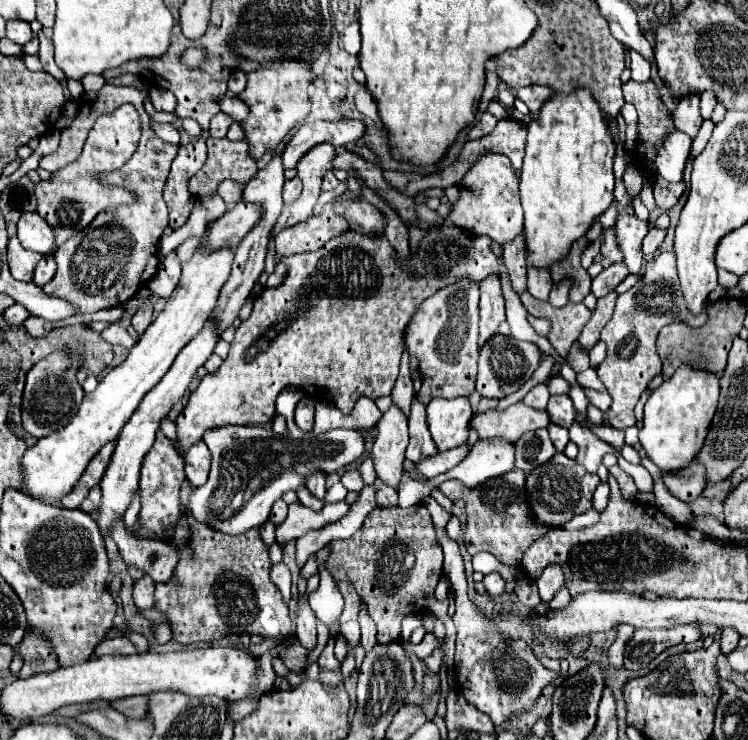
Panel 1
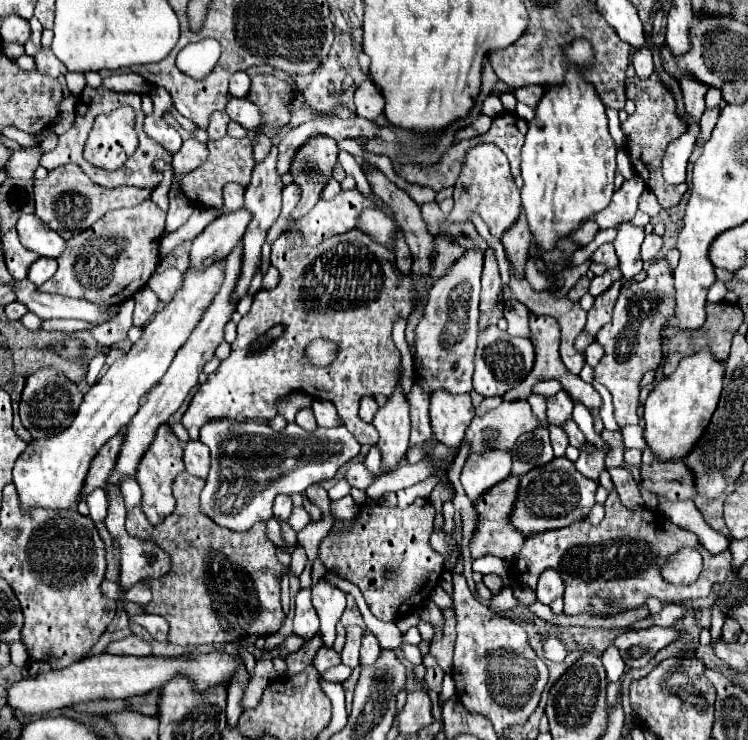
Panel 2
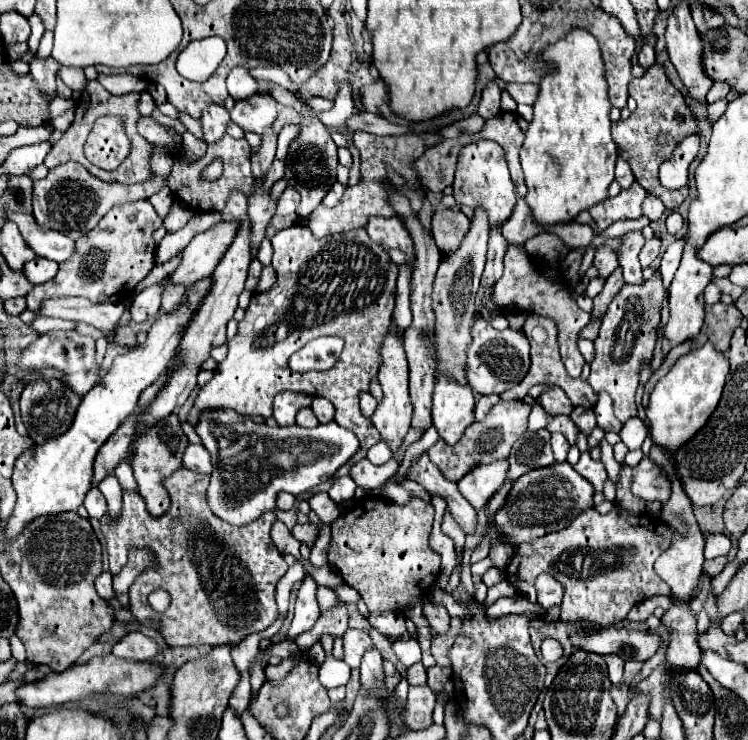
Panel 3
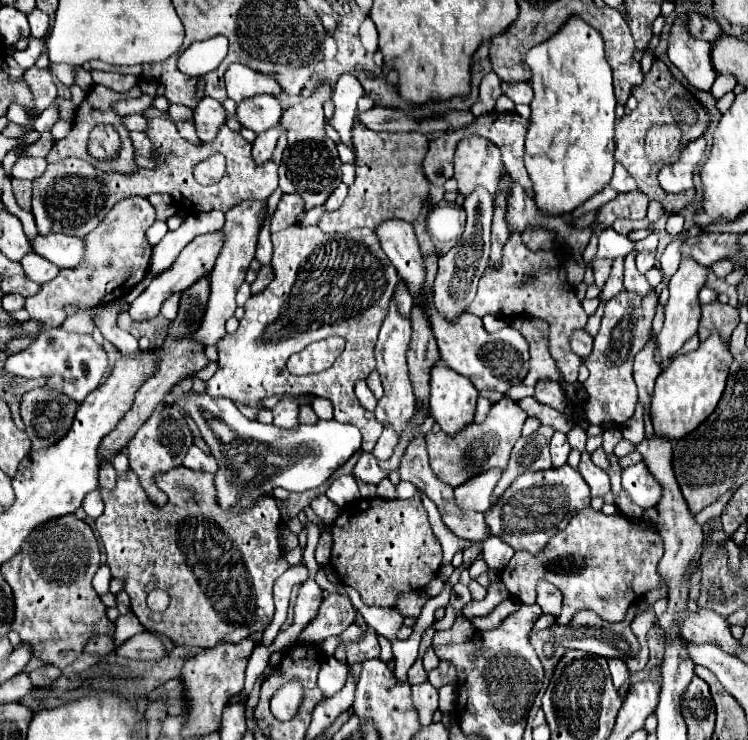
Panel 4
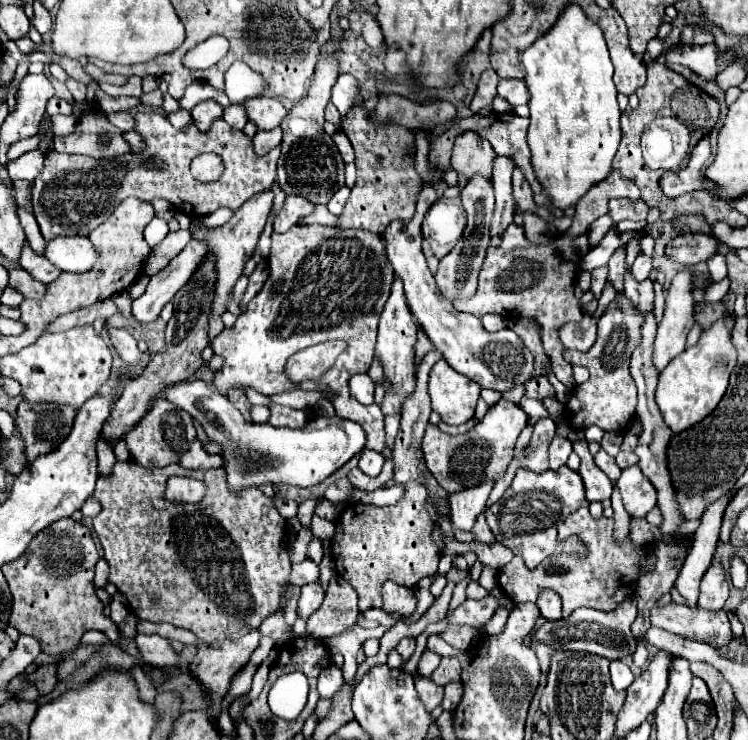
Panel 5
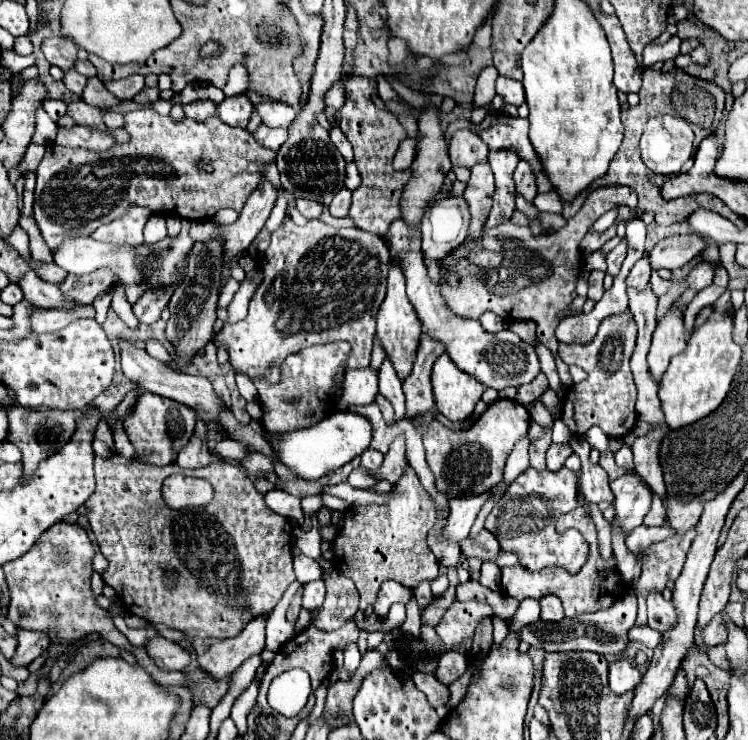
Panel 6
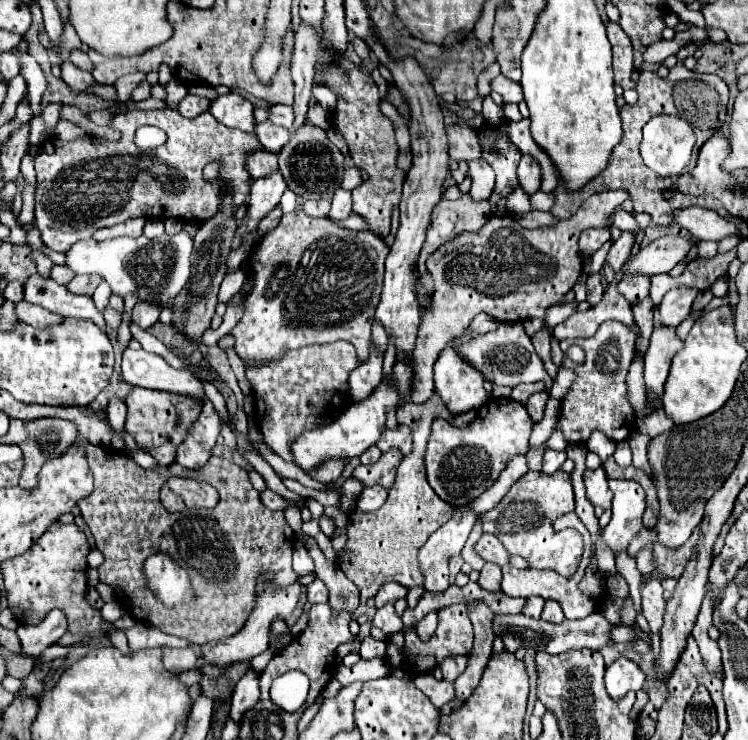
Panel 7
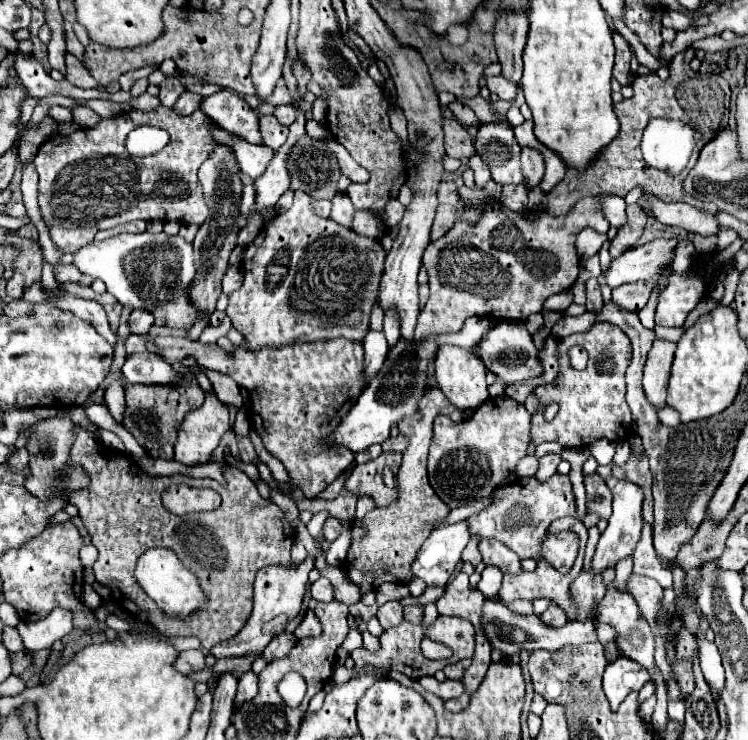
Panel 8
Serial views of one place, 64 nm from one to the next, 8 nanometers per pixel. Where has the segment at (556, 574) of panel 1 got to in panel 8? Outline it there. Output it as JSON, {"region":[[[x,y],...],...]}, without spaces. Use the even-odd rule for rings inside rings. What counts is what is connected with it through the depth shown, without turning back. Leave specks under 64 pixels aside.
{"region":[[[550,604],[548,610],[540,618],[544,620],[544,624],[552,624],[556,628],[560,628],[560,626],[564,626],[568,622],[566,616],[564,616],[564,612],[562,612],[562,608],[558,608],[556,604]]]}

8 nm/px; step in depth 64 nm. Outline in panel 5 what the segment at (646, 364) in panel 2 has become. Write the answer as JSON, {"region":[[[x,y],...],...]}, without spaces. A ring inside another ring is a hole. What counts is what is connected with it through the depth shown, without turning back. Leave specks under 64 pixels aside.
{"region":[[[622,296],[616,300],[616,304],[610,304],[610,308],[600,318],[598,338],[588,352],[566,350],[566,360],[586,366],[590,370],[588,382],[576,386],[574,394],[570,396],[566,404],[570,426],[588,428],[590,424],[596,424],[606,432],[628,430],[628,424],[632,422],[636,414],[636,384],[630,376],[628,366],[630,366],[630,356],[634,348],[642,340],[642,334],[640,334],[642,324],[644,324],[644,318],[640,310],[626,296]]]}

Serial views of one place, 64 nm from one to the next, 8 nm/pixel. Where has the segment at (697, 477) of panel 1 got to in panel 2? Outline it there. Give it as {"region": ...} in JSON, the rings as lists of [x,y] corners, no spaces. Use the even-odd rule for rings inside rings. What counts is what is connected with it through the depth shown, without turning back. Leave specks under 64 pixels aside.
{"region":[[[658,462],[650,466],[640,466],[644,476],[644,486],[656,494],[664,494],[668,500],[694,500],[696,486],[694,474],[680,462]]]}

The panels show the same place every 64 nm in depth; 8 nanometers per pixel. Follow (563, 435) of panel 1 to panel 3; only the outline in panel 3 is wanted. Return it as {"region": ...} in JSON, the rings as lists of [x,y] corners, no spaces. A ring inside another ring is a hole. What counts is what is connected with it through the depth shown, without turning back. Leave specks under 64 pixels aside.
{"region":[[[552,434],[552,452],[554,452],[556,462],[566,460],[568,448],[570,448],[570,444],[568,444],[568,440],[562,434]]]}

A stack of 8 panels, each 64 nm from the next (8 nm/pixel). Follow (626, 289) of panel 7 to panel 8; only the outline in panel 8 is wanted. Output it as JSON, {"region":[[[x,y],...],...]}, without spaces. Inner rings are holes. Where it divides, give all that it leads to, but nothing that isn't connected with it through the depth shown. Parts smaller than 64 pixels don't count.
{"region":[[[646,280],[628,282],[628,284],[622,284],[620,288],[612,290],[612,300],[622,308],[638,312],[646,306],[646,302],[650,298],[650,292],[652,292],[652,288]]]}

